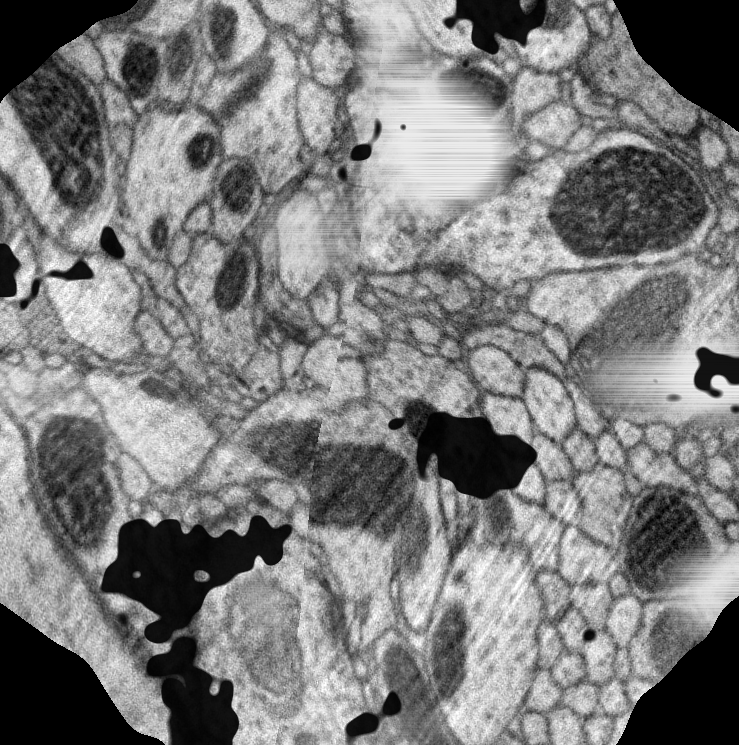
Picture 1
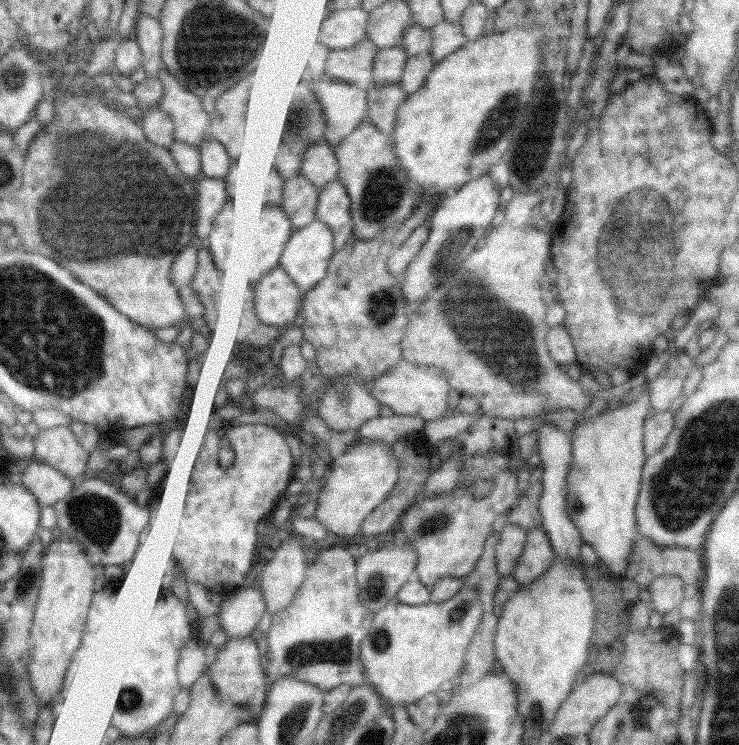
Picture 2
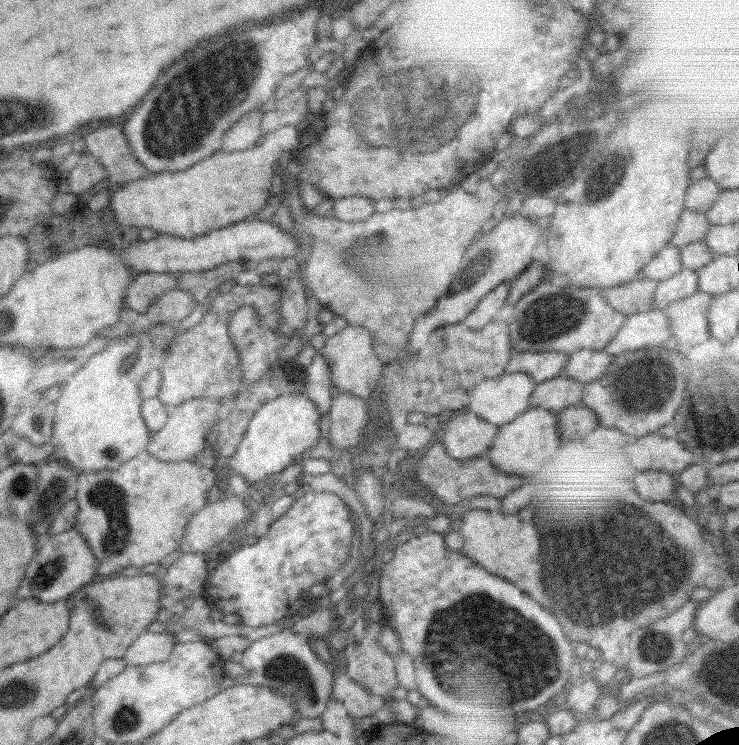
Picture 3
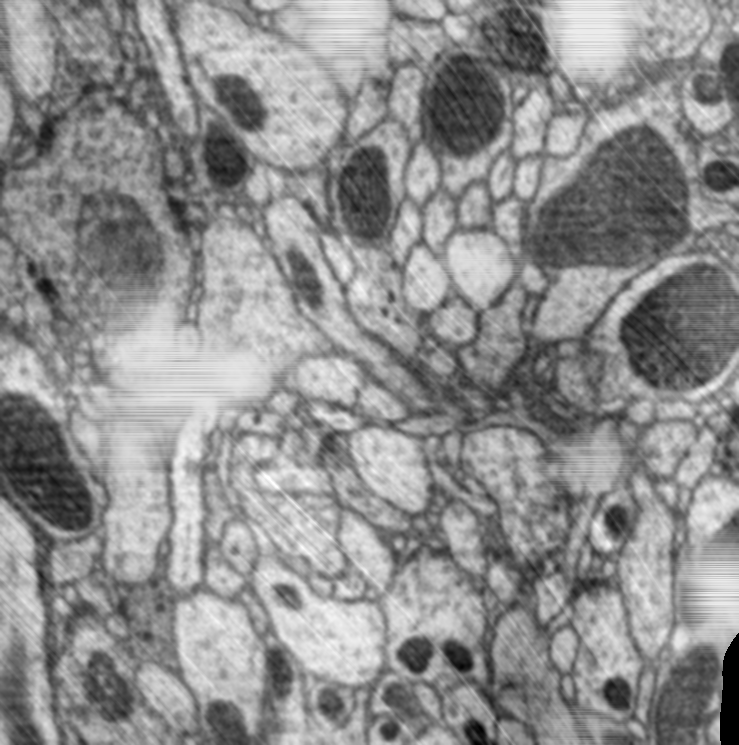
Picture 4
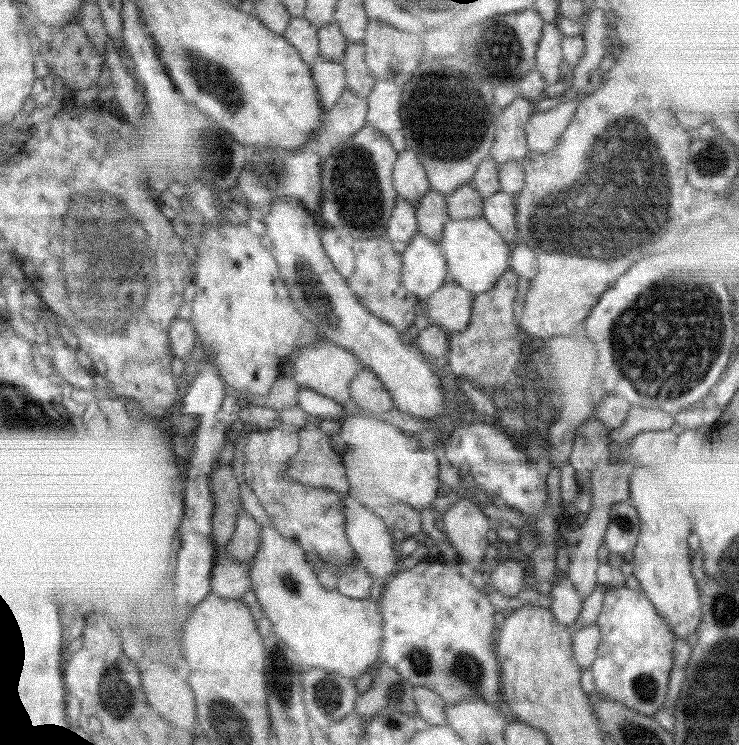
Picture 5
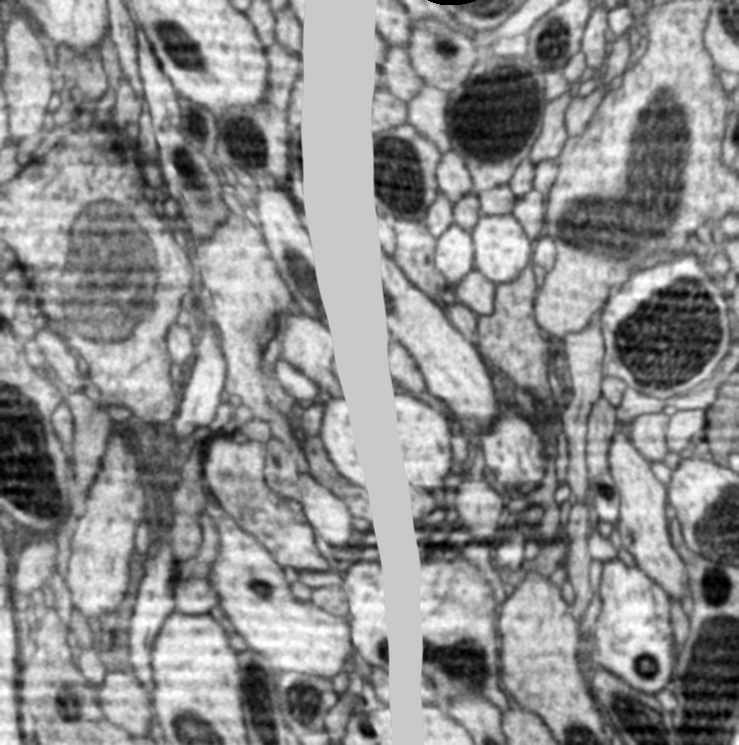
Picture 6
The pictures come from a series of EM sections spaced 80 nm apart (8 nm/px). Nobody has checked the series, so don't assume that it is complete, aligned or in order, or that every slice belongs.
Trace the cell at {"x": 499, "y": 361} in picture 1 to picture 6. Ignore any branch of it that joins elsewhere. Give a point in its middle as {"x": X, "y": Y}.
{"x": 478, "y": 292}

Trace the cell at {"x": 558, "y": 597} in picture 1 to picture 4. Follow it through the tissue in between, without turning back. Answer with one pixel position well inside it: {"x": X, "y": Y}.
{"x": 370, "y": 109}

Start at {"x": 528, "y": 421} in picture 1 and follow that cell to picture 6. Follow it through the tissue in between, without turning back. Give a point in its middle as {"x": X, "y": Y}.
{"x": 455, "y": 256}

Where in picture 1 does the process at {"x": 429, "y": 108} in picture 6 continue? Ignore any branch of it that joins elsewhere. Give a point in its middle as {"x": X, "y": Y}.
{"x": 580, "y": 556}

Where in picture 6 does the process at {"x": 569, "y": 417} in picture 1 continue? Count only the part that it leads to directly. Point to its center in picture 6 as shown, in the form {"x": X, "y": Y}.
{"x": 503, "y": 250}

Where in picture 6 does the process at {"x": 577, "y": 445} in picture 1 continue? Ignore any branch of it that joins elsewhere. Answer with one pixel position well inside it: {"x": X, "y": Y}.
{"x": 500, "y": 200}

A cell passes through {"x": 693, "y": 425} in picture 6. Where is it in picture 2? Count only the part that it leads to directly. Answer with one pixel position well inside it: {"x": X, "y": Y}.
{"x": 46, "y": 487}

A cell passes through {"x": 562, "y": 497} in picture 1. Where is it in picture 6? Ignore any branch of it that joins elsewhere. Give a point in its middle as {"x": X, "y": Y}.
{"x": 455, "y": 179}

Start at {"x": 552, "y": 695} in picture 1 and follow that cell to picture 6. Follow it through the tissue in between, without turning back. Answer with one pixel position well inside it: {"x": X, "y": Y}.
{"x": 260, "y": 12}

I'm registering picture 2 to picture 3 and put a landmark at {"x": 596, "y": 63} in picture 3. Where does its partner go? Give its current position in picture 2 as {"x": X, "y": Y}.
{"x": 606, "y": 83}

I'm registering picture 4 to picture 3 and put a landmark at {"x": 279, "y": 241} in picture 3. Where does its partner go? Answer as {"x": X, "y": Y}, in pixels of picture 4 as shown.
{"x": 199, "y": 425}

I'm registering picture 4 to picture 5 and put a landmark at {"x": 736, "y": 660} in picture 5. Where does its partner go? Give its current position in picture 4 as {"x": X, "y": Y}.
{"x": 705, "y": 665}

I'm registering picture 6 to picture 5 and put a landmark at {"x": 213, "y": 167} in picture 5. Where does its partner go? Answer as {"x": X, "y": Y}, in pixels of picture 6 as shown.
{"x": 195, "y": 142}

